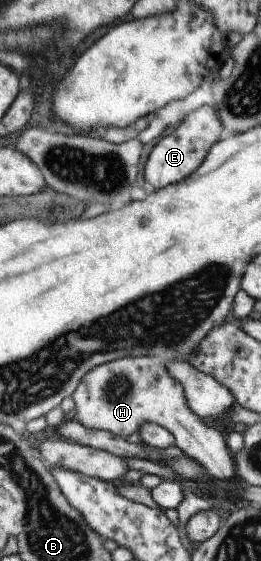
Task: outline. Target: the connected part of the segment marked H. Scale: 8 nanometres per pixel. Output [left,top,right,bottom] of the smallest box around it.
[71,357,235,484]

